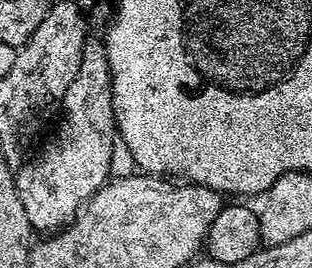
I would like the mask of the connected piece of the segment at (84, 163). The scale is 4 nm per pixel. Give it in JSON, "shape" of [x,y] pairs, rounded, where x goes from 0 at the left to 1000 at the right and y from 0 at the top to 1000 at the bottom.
{"shape":[[[279,138],[269,194],[256,224],[256,269],[244,299],[218,313],[218,343],[192,399],[199,459],[173,500],[173,519],[138,552],[135,575],[112,571],[54,638],[51,675],[64,739],[90,791],[112,862],[183,866],[247,817],[266,769],[285,754],[324,694],[337,694],[356,660],[349,616],[359,593],[362,537],[372,519],[372,444],[365,437],[365,317],[353,295],[353,239],[340,205],[340,164],[324,138]]]}

